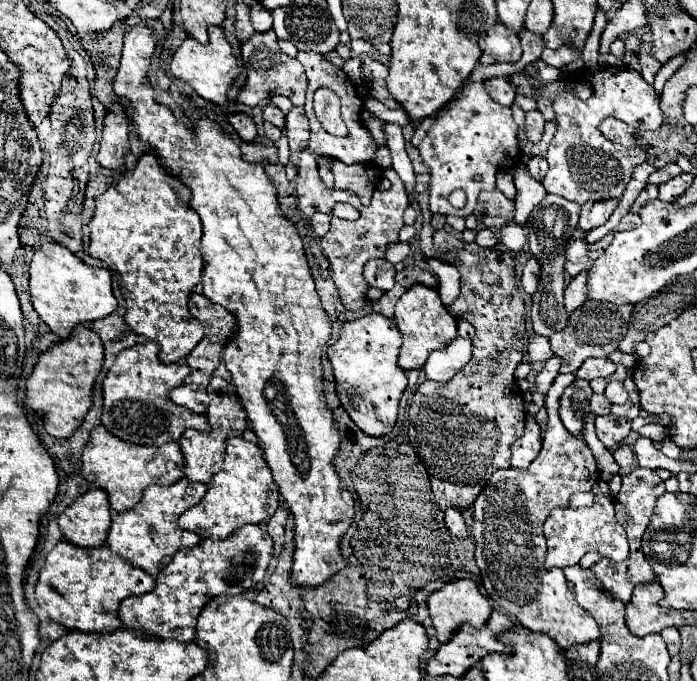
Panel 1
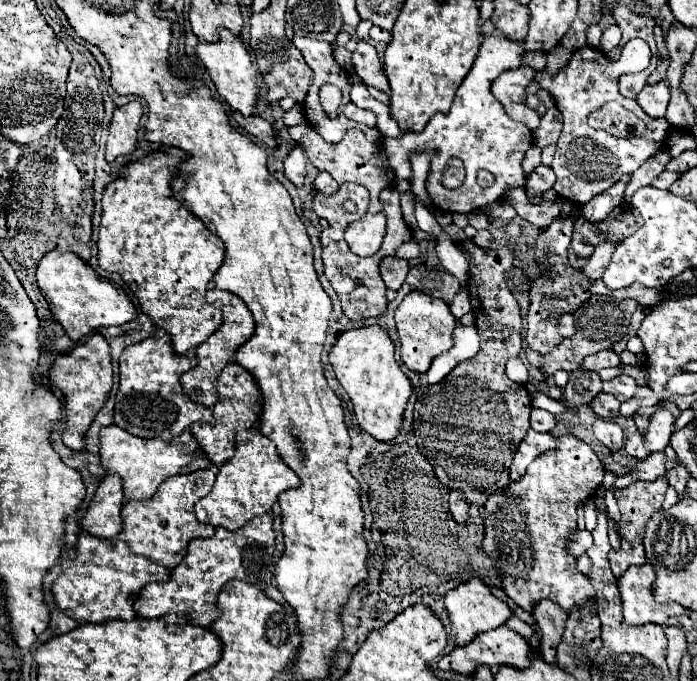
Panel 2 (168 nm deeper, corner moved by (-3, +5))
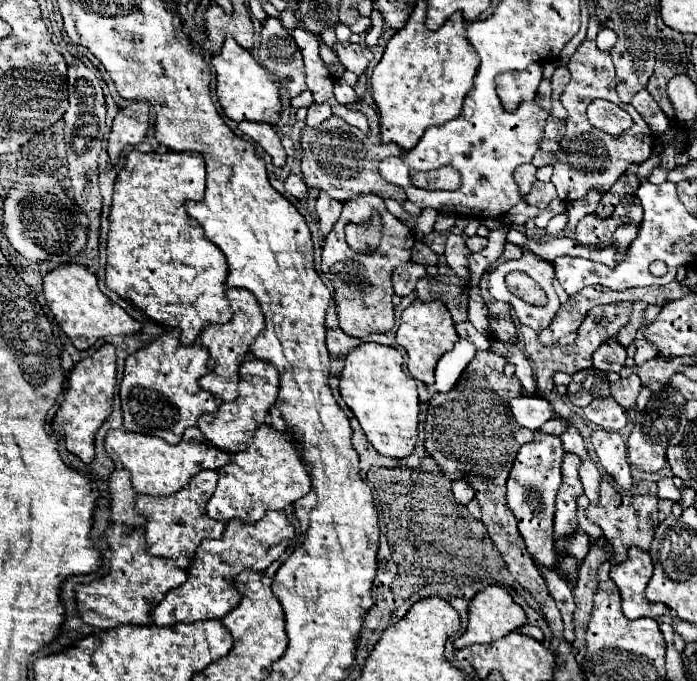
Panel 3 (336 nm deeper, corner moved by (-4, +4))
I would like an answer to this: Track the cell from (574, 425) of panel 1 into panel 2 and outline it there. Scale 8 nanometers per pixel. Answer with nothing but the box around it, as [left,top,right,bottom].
[564,367,602,411]

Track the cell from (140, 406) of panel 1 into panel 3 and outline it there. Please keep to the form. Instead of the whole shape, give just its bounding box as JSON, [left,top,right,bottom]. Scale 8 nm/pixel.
[119,330,217,444]

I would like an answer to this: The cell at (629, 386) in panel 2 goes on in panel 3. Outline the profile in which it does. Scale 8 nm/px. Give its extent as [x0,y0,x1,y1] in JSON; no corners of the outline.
[611,374,641,410]

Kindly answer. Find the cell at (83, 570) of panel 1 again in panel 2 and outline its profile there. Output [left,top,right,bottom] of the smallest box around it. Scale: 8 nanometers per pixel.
[54,533,170,625]

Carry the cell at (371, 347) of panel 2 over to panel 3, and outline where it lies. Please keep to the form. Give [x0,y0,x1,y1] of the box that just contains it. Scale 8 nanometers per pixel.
[339,342,419,458]

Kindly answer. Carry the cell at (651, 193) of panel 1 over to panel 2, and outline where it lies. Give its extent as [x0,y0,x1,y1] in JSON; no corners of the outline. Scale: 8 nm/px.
[652,171,680,189]

